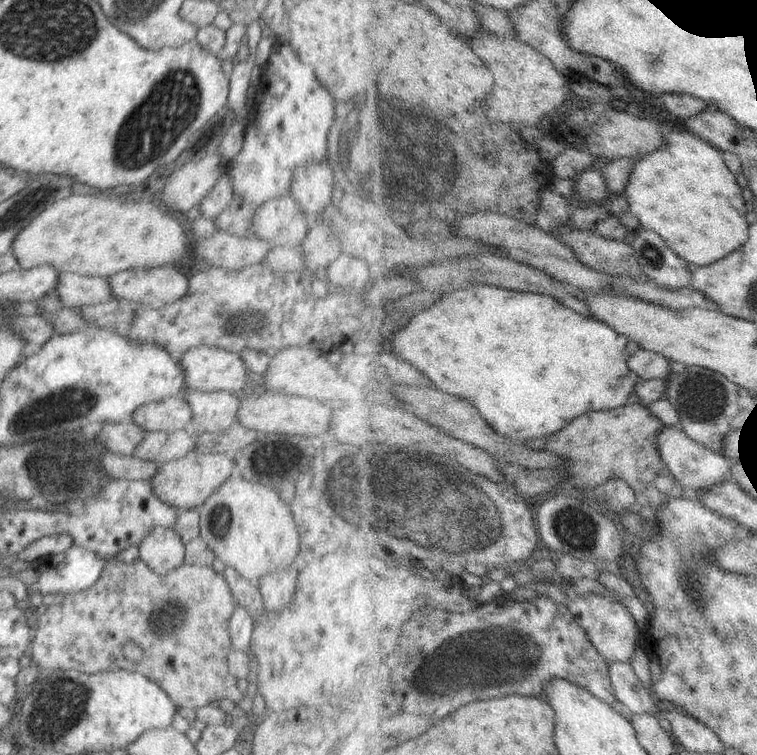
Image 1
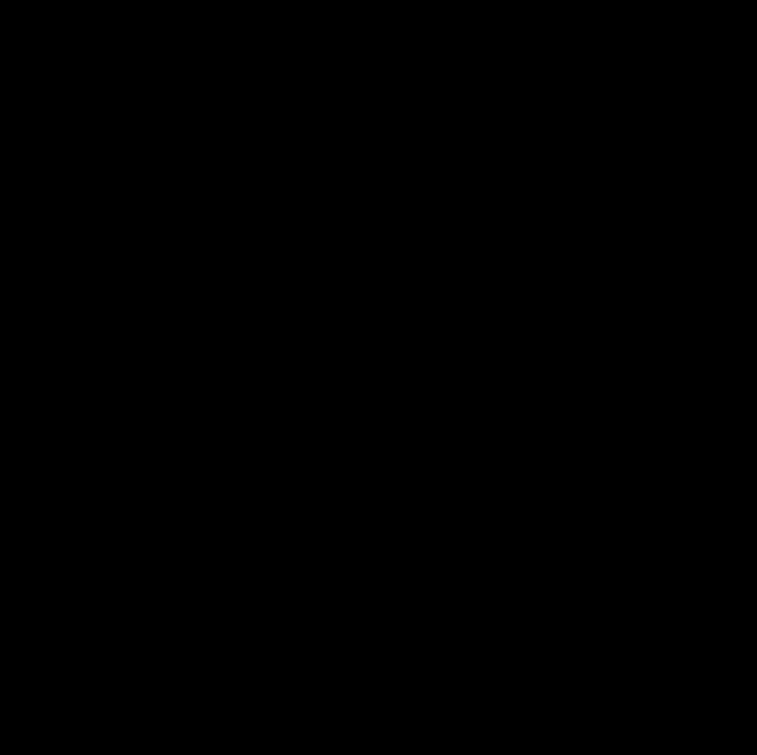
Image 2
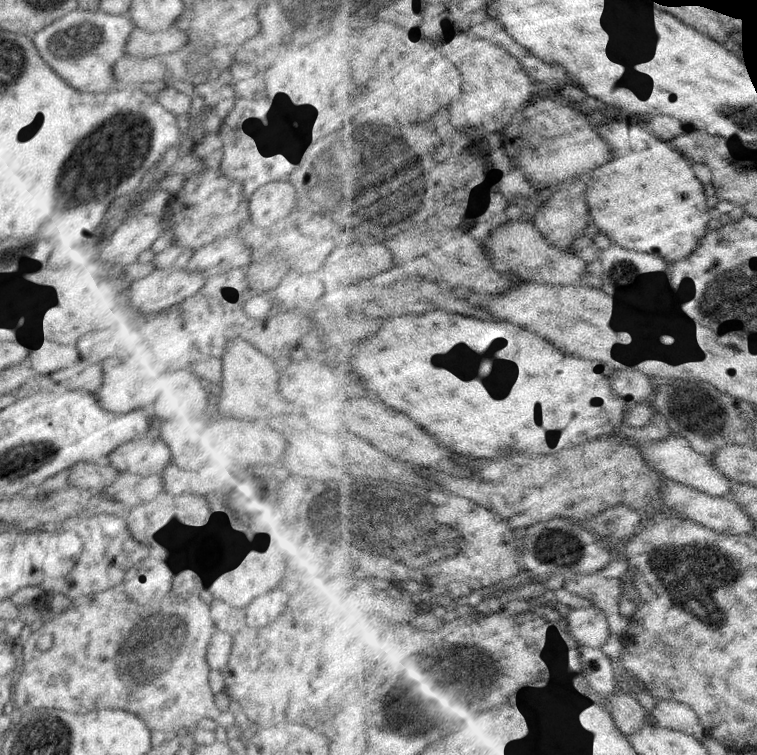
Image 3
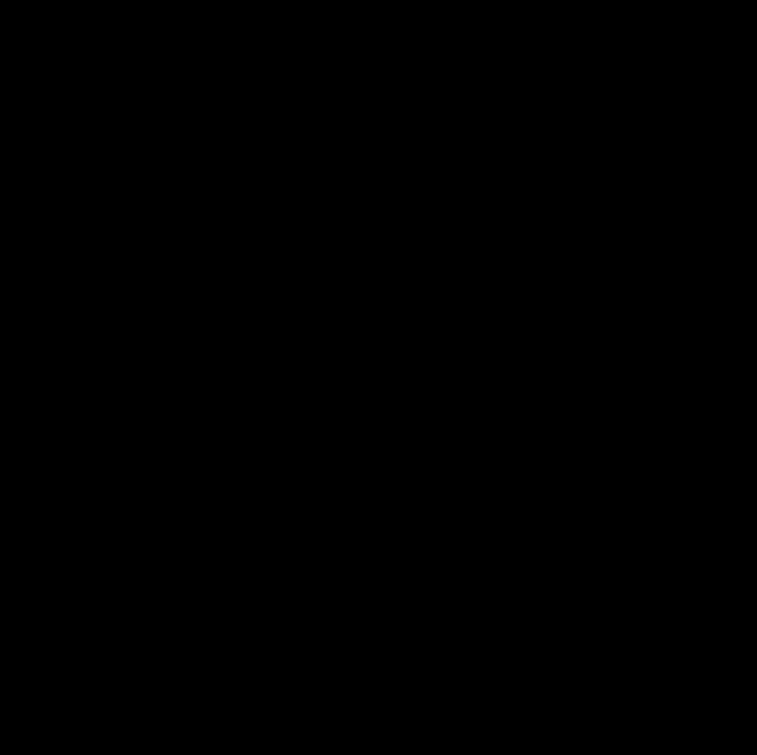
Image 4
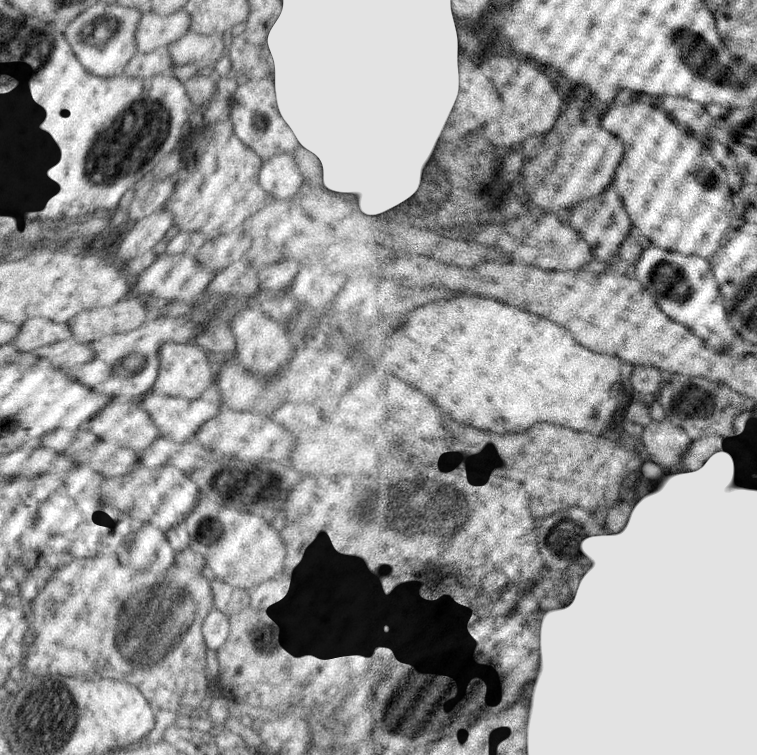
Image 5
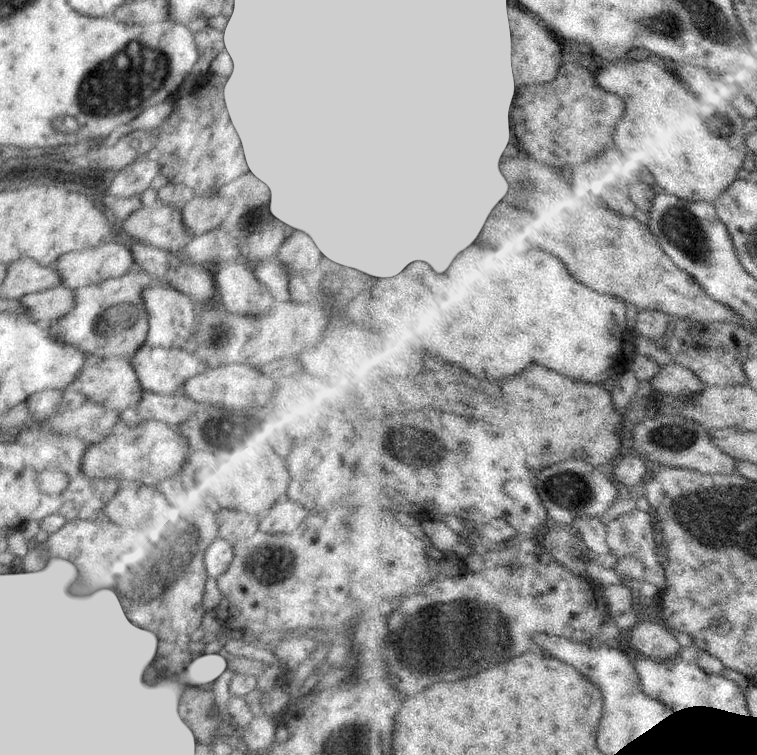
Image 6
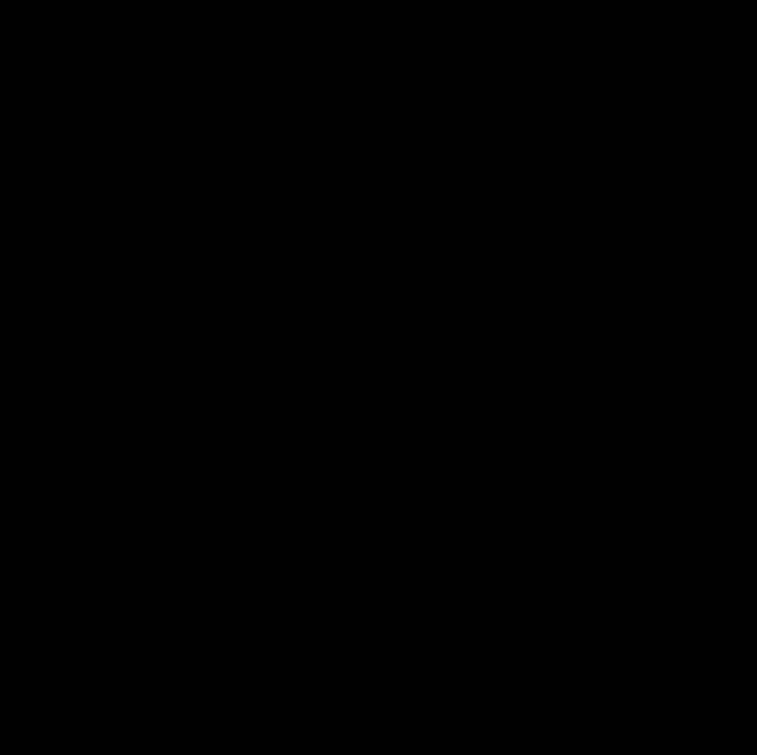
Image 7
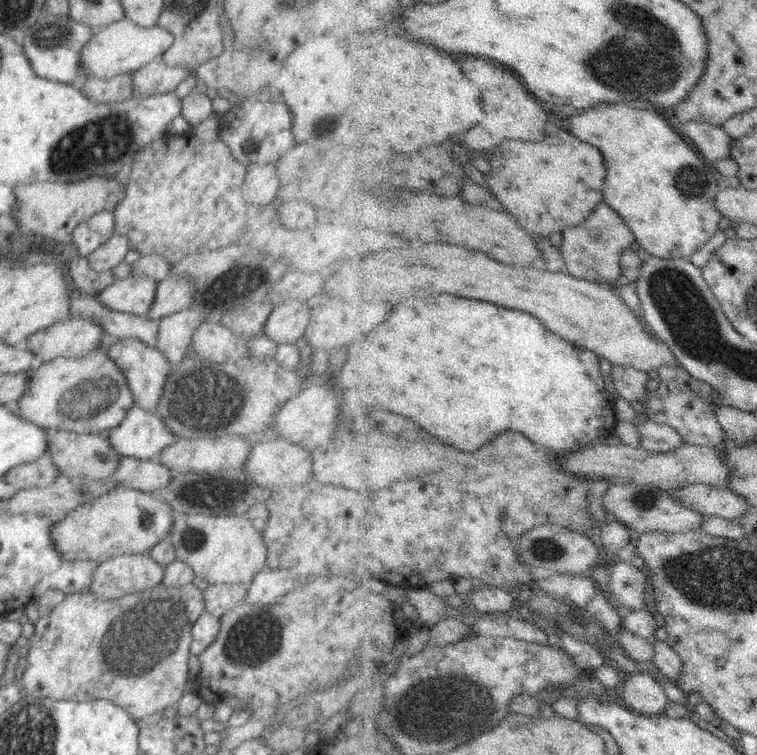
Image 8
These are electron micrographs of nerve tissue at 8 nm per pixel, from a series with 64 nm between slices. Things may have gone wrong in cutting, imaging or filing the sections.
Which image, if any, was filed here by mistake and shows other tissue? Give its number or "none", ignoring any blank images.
none

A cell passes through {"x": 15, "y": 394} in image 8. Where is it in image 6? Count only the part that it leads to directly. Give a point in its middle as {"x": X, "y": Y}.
{"x": 48, "y": 307}

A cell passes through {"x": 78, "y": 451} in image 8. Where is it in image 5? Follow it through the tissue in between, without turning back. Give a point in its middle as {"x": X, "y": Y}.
{"x": 123, "y": 423}

